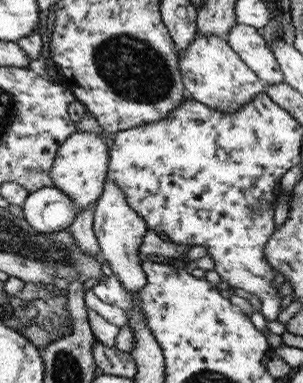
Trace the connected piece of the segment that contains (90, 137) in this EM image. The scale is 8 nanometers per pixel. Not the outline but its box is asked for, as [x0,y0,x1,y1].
[50,132,109,212]

